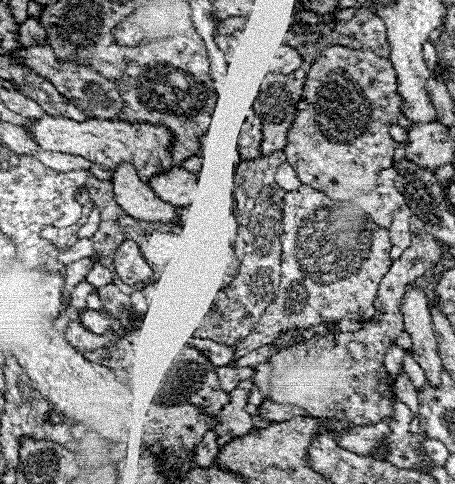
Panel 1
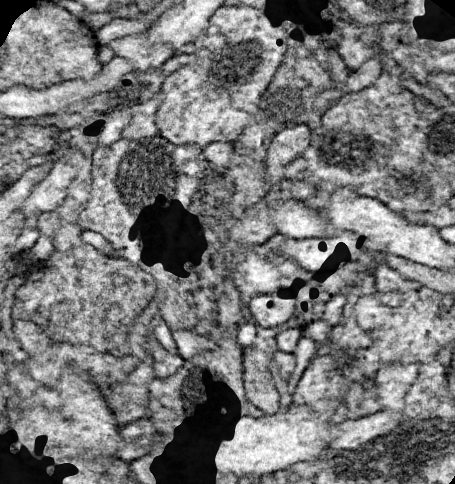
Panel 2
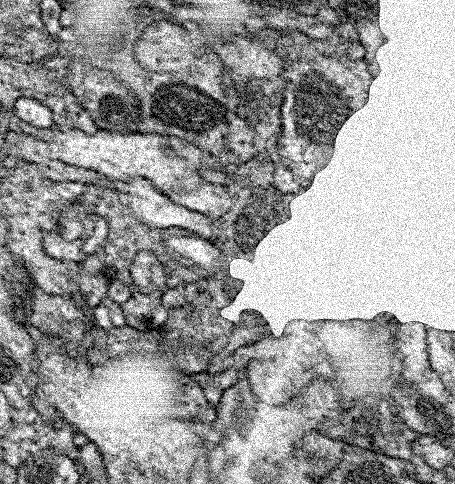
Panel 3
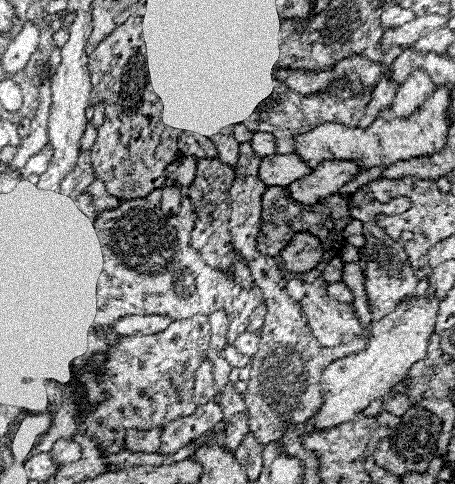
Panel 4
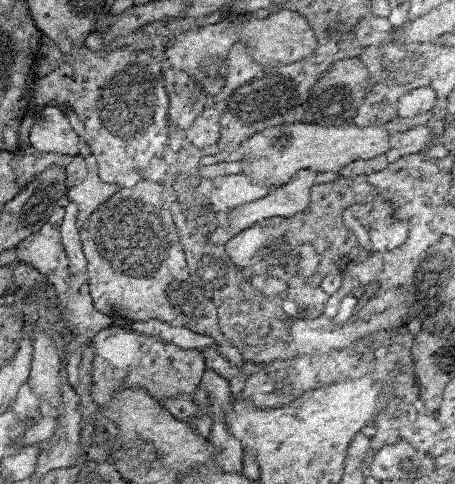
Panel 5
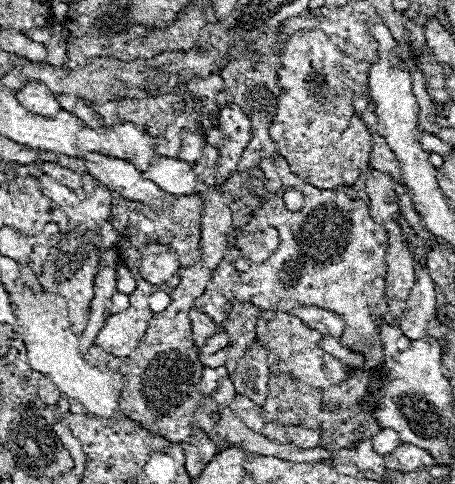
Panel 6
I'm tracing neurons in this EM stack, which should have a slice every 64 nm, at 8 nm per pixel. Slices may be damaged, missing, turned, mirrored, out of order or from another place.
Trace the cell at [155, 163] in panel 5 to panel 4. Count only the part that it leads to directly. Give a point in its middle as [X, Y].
[183, 171]

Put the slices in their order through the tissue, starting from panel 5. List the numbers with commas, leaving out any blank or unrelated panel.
5, 3, 1, 2, 4, 6

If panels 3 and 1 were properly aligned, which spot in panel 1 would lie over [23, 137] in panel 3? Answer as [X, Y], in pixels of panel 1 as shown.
[18, 127]

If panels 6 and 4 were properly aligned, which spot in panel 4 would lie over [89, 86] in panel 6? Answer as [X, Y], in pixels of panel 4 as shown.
[362, 81]

